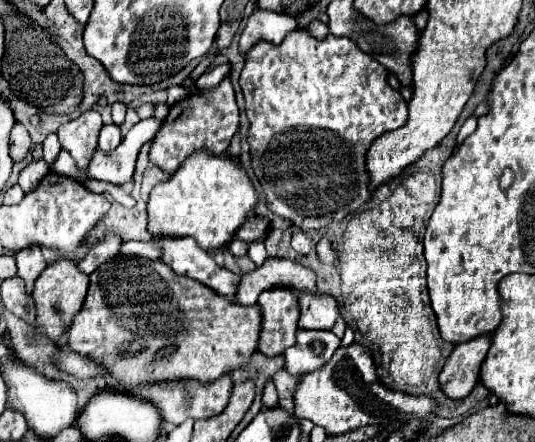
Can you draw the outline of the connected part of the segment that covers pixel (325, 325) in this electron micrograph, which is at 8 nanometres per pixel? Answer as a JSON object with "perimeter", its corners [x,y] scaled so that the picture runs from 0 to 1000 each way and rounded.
{"perimeter":[[[574,661],[555,665],[559,683],[559,742],[566,747],[619,747],[634,719],[630,683],[622,670],[578,670]]]}

